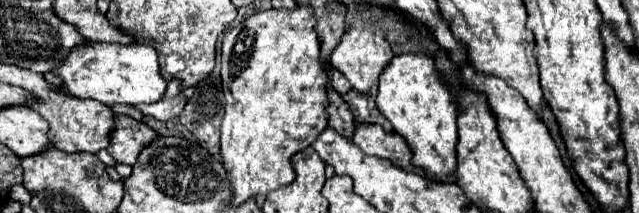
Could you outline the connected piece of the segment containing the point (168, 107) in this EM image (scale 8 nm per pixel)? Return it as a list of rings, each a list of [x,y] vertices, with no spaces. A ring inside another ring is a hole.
[[[170,80],[168,82],[168,88],[166,88],[166,94],[160,102],[154,102],[154,104],[144,104],[144,106],[136,106],[142,114],[146,116],[152,116],[156,120],[172,120],[176,116],[180,116],[180,112],[184,110],[188,98],[182,94],[180,88],[176,88],[176,80]]]

